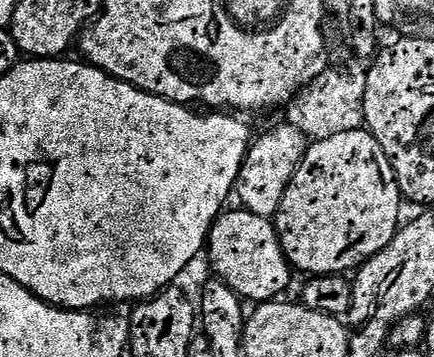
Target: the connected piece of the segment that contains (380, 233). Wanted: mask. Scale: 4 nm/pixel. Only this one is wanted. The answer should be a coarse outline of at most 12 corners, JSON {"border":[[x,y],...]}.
{"border":[[370,130],[308,145],[279,213],[304,275],[346,275],[401,228]]}

